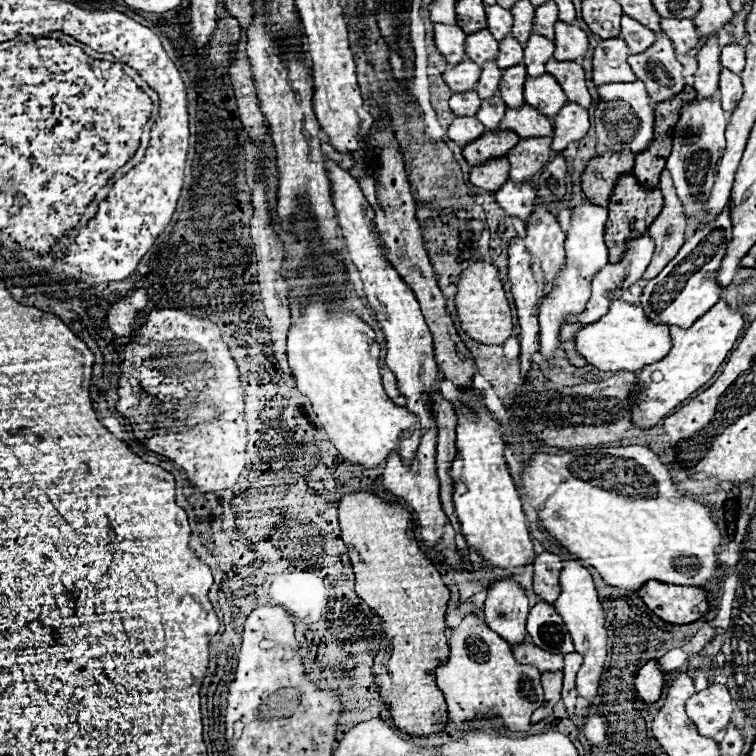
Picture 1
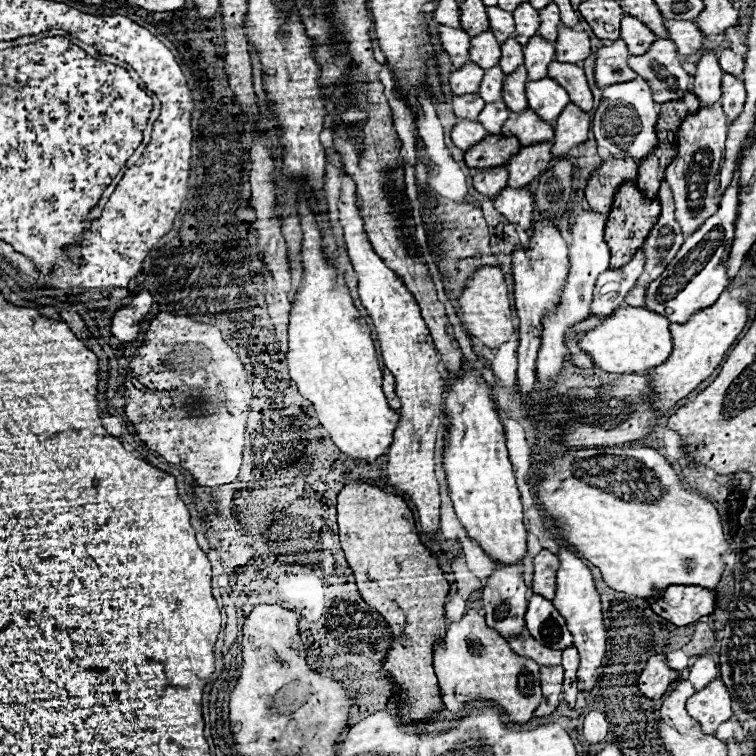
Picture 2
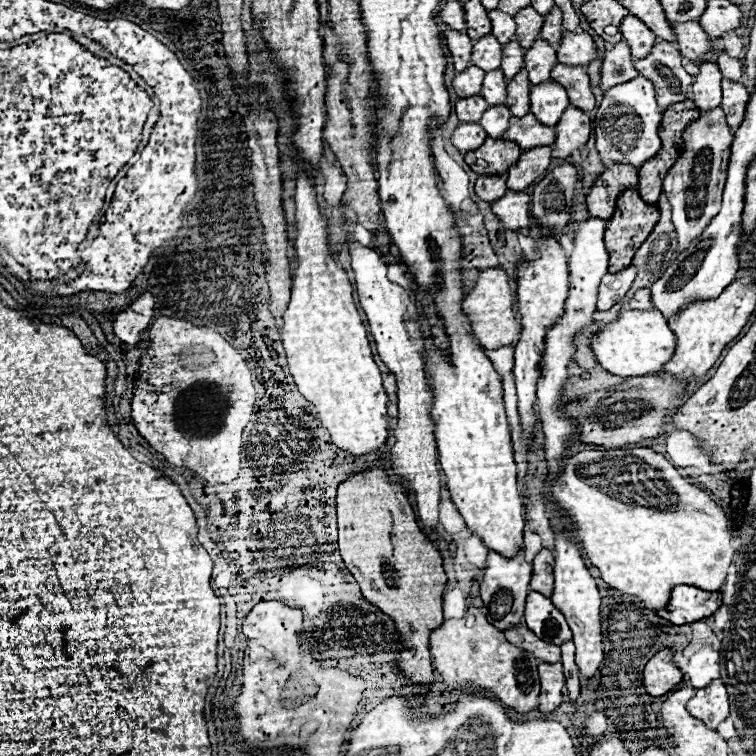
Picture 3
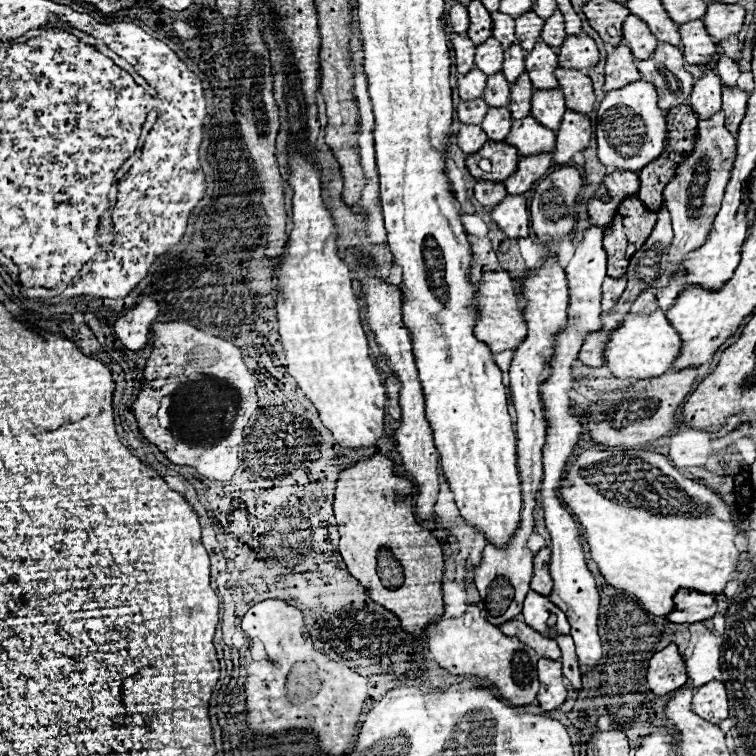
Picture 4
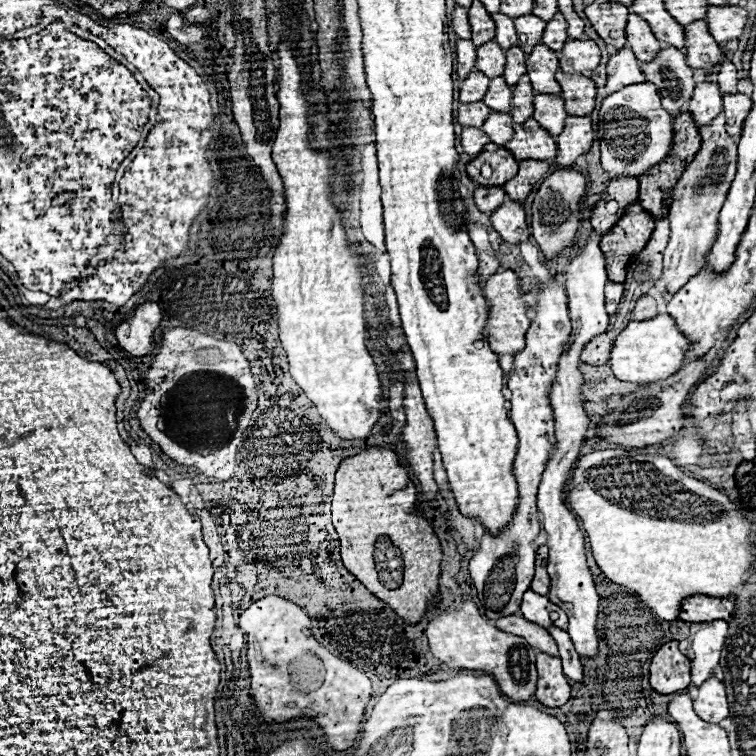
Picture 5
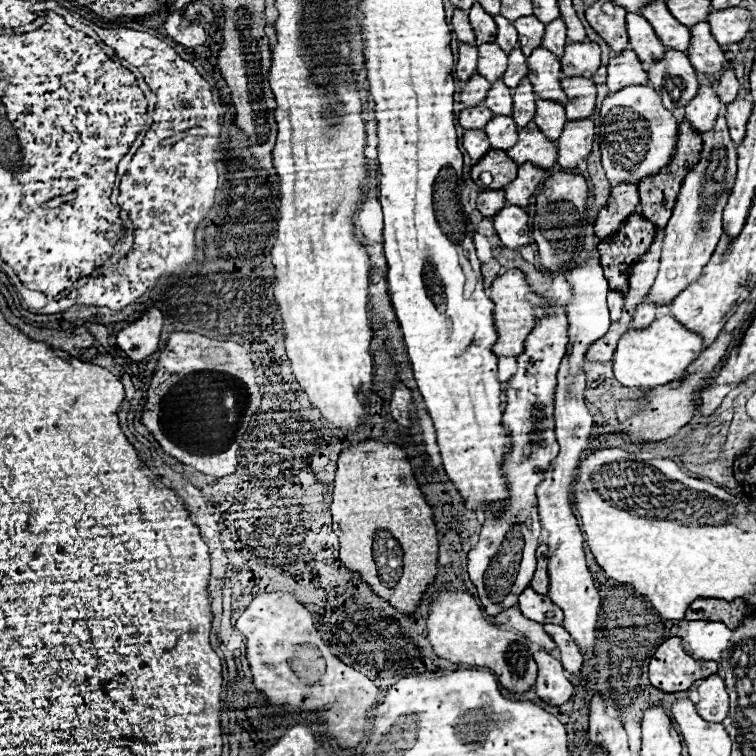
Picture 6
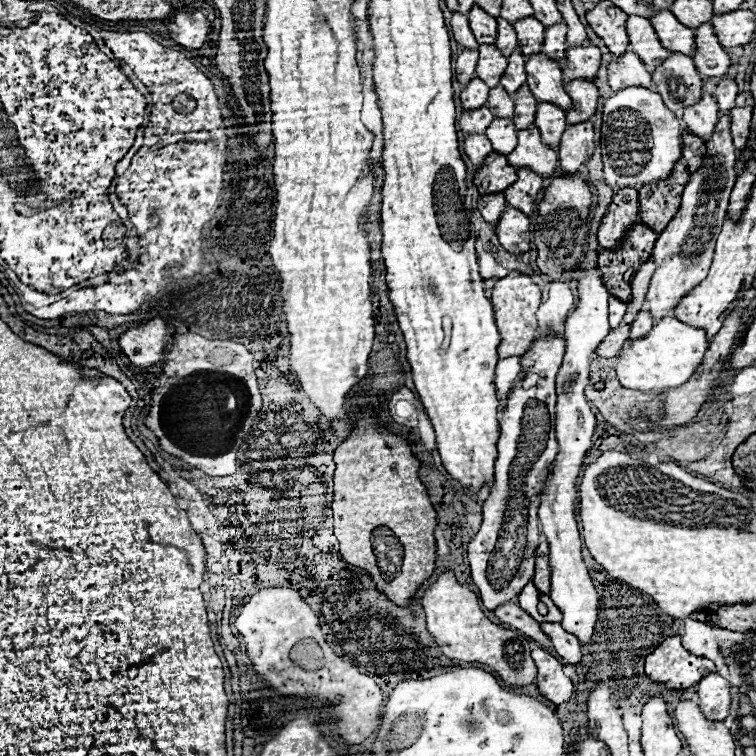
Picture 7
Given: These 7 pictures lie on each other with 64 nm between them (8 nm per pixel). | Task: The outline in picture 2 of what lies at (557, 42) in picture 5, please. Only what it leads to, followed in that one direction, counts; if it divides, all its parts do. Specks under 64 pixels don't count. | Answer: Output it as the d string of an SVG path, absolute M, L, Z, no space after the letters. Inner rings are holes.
M548 4L548 8L542 8L540 12L540 28L538 28L538 34L542 38L546 38L548 42L554 42L556 40L556 32L558 32L558 26L560 26L560 10L556 8L556 4Z

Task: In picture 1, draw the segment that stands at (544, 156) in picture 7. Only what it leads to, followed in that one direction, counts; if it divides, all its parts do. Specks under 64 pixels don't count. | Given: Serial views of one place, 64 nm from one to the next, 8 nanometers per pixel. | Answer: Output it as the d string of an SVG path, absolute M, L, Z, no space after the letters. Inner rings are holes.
M526 104L524 108L508 108L500 122L500 130L514 130L520 138L552 136L552 122L542 112L536 112L536 108Z

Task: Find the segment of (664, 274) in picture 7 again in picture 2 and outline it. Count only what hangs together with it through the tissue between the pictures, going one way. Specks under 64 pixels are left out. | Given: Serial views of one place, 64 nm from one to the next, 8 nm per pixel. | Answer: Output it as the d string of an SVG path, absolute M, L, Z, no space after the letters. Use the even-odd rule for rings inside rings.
M720 104L700 106L696 114L686 116L676 132L676 158L666 168L666 182L672 188L676 202L676 220L682 226L682 234L690 236L704 220L716 214L716 190L718 190L718 172L720 162L724 160L724 140L728 130L728 116L722 112Z

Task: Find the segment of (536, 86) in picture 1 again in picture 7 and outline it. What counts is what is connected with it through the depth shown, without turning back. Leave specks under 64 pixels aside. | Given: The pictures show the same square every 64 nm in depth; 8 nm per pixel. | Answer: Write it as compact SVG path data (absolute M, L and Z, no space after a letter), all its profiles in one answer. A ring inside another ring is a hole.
M538 104L534 124L542 132L542 142L548 144L550 148L556 148L566 128L566 116L564 112L560 112L560 108L556 108L556 104Z

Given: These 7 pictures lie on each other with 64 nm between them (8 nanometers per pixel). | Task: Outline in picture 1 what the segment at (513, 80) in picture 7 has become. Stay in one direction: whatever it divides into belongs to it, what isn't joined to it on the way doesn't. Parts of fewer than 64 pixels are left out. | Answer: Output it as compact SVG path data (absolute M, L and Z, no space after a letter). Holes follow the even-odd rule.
M506 36L504 40L500 40L500 52L496 58L498 68L510 68L516 66L518 62L522 62L524 54L522 54L522 44L516 42L512 36Z

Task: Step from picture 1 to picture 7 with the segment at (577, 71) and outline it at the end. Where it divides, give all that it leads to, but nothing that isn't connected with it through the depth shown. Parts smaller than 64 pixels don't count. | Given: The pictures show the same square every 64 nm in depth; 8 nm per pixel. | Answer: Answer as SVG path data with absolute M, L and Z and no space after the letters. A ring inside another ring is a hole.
M566 80L564 90L572 98L572 108L566 112L568 124L580 124L596 112L598 92L590 80Z

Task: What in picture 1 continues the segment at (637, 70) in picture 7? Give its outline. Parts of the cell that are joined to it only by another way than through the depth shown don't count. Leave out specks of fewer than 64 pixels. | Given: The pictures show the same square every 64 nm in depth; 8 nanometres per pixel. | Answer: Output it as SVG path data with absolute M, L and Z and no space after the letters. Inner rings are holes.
M608 38L598 42L592 54L592 80L596 86L608 82L634 82L636 76L628 68L626 58L630 50L622 38Z

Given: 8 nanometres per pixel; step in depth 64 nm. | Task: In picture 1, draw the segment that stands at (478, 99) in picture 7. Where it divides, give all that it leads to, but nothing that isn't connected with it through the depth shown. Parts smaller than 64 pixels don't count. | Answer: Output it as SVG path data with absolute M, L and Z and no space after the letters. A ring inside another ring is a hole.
M464 60L456 66L448 66L442 76L452 92L466 92L466 90L472 90L474 84L478 82L480 66L472 64L472 60Z

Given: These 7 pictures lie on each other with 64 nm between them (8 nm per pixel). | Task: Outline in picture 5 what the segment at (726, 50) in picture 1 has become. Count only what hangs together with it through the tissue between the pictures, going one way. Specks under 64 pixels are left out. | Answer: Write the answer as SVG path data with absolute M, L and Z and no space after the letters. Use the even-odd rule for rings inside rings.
M720 62L720 72L718 72L718 84L722 94L736 94L736 82L738 82L738 72L732 62Z

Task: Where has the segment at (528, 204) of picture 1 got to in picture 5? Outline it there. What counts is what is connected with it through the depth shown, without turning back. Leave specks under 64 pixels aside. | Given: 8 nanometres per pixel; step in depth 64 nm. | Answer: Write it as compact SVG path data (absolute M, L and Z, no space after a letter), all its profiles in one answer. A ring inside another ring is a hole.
M506 200L500 208L496 208L496 212L490 214L490 220L498 234L510 244L520 244L530 238L526 212L520 202Z

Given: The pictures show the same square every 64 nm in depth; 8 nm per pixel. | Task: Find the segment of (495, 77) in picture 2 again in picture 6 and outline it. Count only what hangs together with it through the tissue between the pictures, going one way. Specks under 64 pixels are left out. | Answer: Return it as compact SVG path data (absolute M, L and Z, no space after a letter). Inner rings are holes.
M496 80L496 84L492 84L492 88L488 90L484 106L488 106L494 114L510 116L512 114L512 90L502 80Z

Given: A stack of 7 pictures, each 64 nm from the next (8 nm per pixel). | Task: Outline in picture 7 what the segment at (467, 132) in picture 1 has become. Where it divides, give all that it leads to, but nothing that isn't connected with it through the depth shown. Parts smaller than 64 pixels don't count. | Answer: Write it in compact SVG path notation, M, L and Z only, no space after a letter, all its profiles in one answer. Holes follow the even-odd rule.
M480 134L480 136L466 136L464 152L472 160L474 166L480 166L484 162L484 158L492 152L492 144L490 144L490 140L484 134Z

